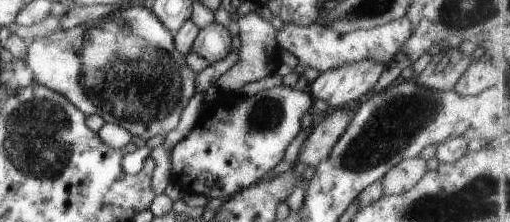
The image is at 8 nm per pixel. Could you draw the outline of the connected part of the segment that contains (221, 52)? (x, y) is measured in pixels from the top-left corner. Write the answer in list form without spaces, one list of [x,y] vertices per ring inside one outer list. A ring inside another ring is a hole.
[[[216,22],[199,29],[191,52],[201,56],[208,64],[223,59],[231,50],[231,34],[227,27]]]

